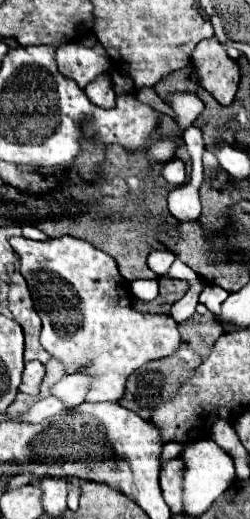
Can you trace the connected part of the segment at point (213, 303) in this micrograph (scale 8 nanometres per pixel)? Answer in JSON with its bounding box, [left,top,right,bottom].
[199,284,229,322]

